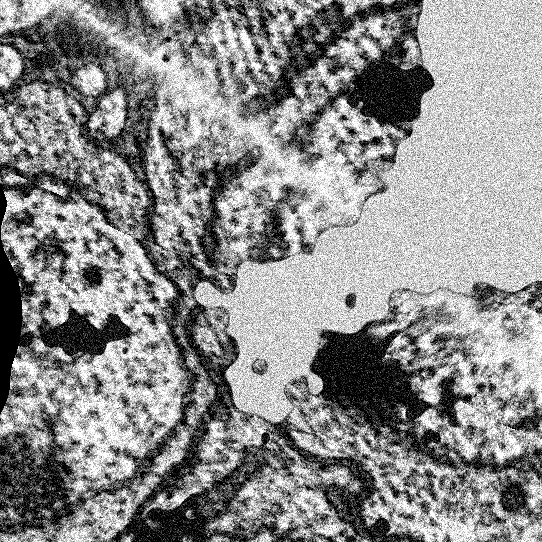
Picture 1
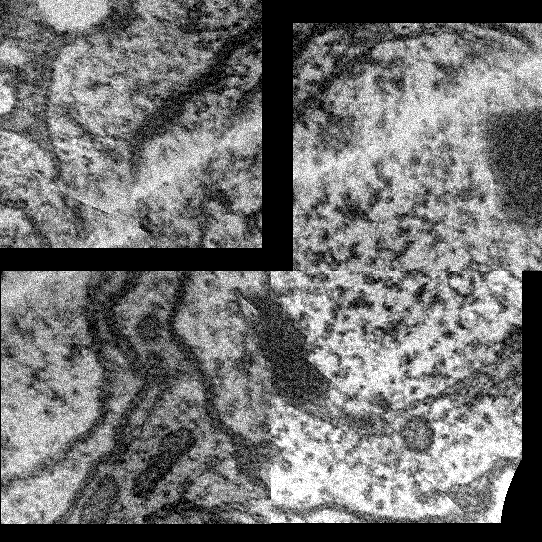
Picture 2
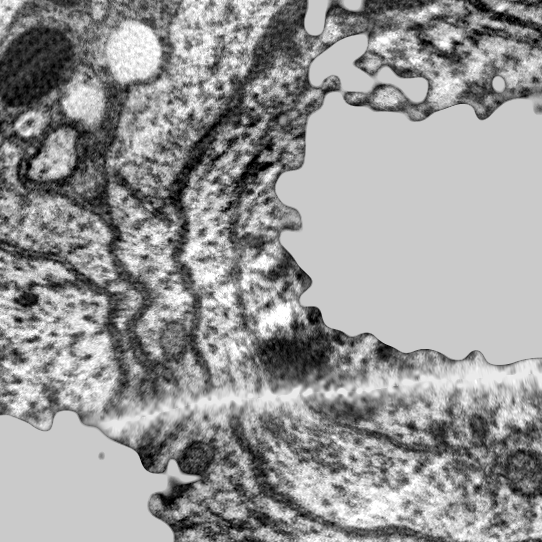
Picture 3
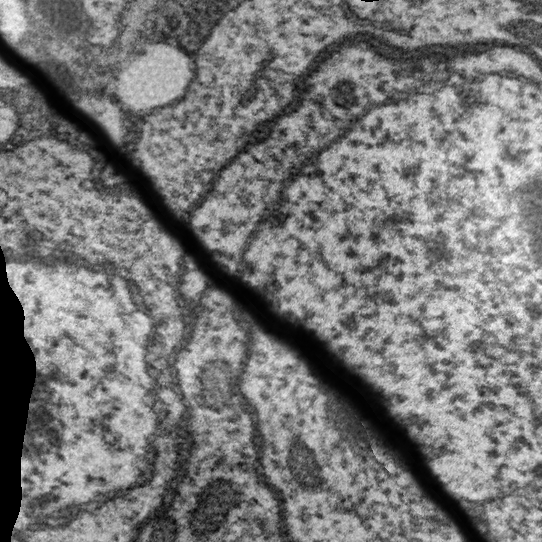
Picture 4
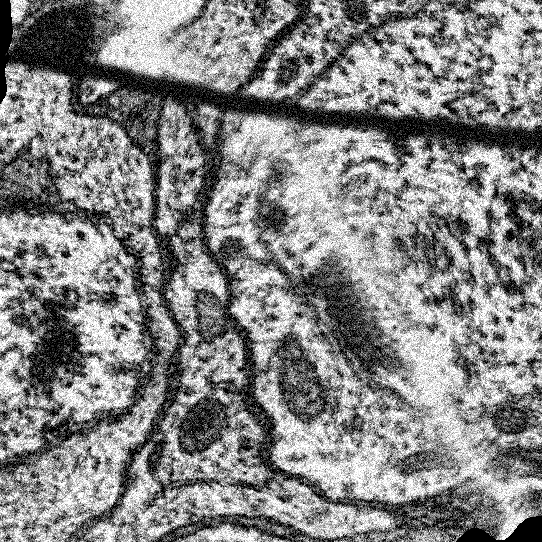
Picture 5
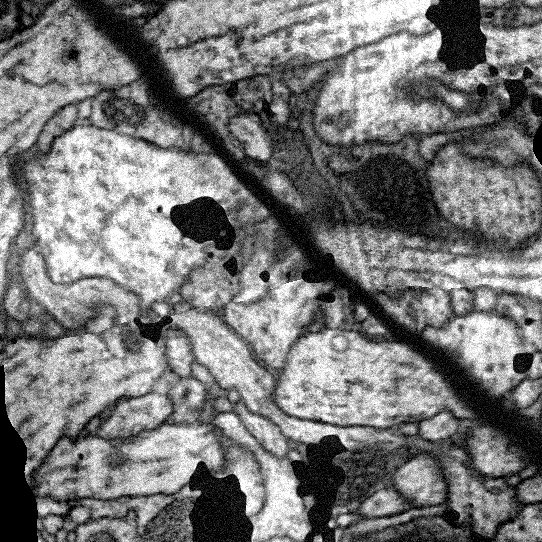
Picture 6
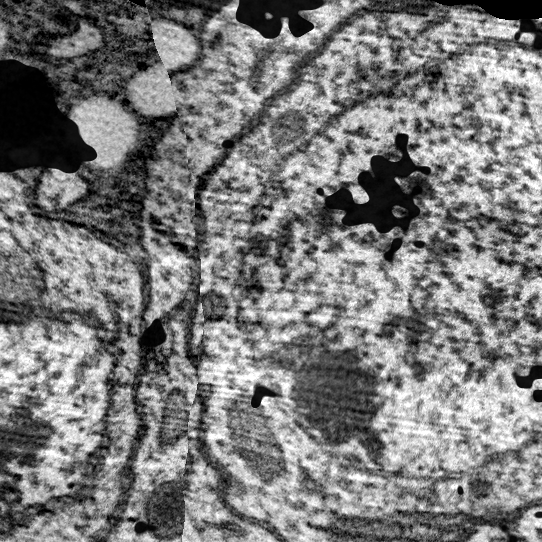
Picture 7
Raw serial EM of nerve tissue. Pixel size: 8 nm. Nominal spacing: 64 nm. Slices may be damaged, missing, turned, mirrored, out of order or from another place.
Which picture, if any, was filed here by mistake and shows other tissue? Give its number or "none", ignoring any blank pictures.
6

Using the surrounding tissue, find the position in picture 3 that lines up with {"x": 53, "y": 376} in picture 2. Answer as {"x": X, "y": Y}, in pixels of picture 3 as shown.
{"x": 73, "y": 397}

